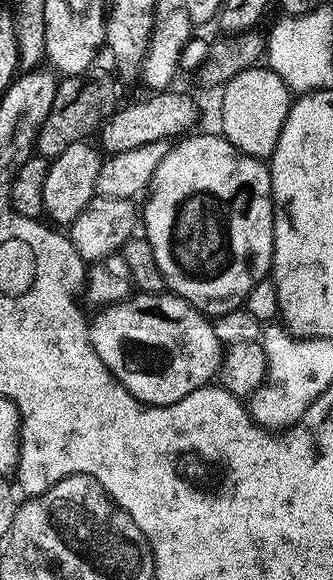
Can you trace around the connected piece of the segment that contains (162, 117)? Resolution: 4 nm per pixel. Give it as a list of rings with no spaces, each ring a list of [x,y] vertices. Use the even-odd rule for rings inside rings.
[[[161,90],[156,94],[149,94],[146,100],[137,100],[134,104],[118,107],[113,115],[101,125],[100,151],[105,154],[135,150],[139,146],[147,146],[151,142],[168,141],[169,136],[176,137],[184,133],[197,120],[197,104],[185,92]]]

